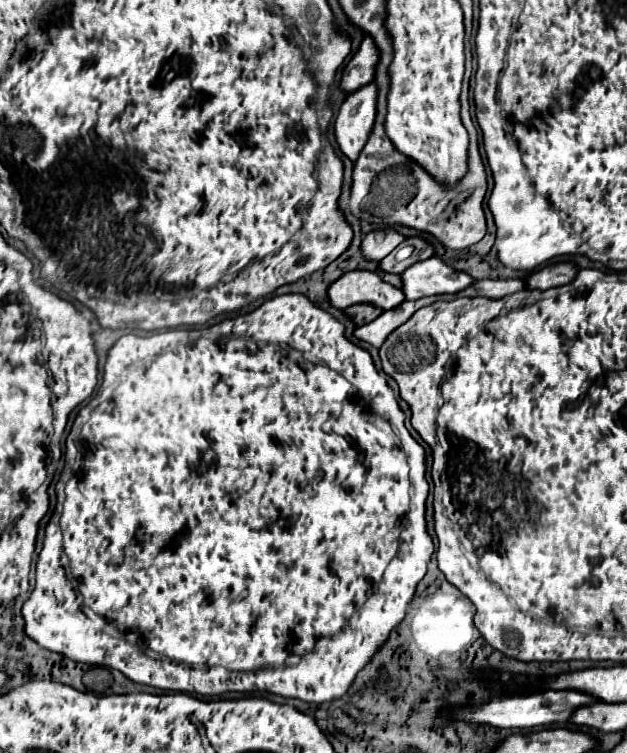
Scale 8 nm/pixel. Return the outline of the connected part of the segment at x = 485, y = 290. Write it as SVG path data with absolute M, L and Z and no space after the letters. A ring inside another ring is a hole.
M477 280L469 286L469 296L483 298L503 298L507 294L515 294L523 290L523 280Z

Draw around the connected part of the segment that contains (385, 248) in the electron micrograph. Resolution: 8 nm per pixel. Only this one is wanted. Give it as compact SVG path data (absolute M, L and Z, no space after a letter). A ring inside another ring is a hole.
M387 228L387 230L375 230L375 232L369 232L363 242L361 242L361 254L365 260L373 260L373 262L379 262L383 260L393 248L397 248L405 238Z

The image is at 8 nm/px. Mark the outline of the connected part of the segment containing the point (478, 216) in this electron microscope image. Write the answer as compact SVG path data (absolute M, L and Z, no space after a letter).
M461 100L461 118L469 132L469 170L455 188L439 186L423 168L399 154L385 136L383 122L375 122L371 136L353 166L353 182L349 196L349 212L361 222L373 226L407 226L433 234L445 248L463 250L477 244L485 236L483 198L487 192L487 176L477 150L477 130L469 116L469 102Z

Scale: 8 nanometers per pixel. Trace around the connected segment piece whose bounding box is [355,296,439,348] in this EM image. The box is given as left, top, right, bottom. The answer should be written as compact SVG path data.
M429 296L429 298L413 300L413 302L411 302L411 300L405 300L405 302L399 304L397 308L383 312L383 314L381 314L379 318L375 318L373 322L355 328L355 336L357 336L359 340L363 340L363 342L367 342L367 344L371 344L371 346L375 346L375 348L379 348L379 346L385 342L385 338L387 338L395 328L399 328L403 322L407 322L419 308L423 308L423 306L427 306L427 304L433 304L433 302L437 302L437 300L439 300L439 296Z

